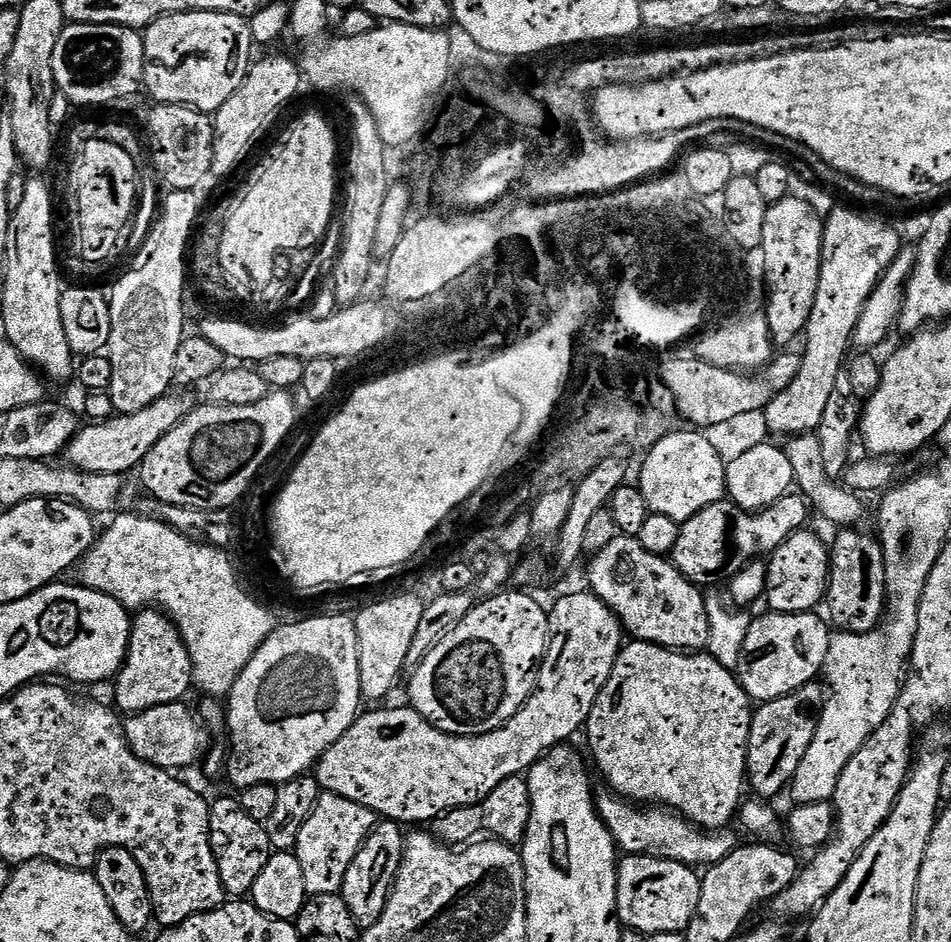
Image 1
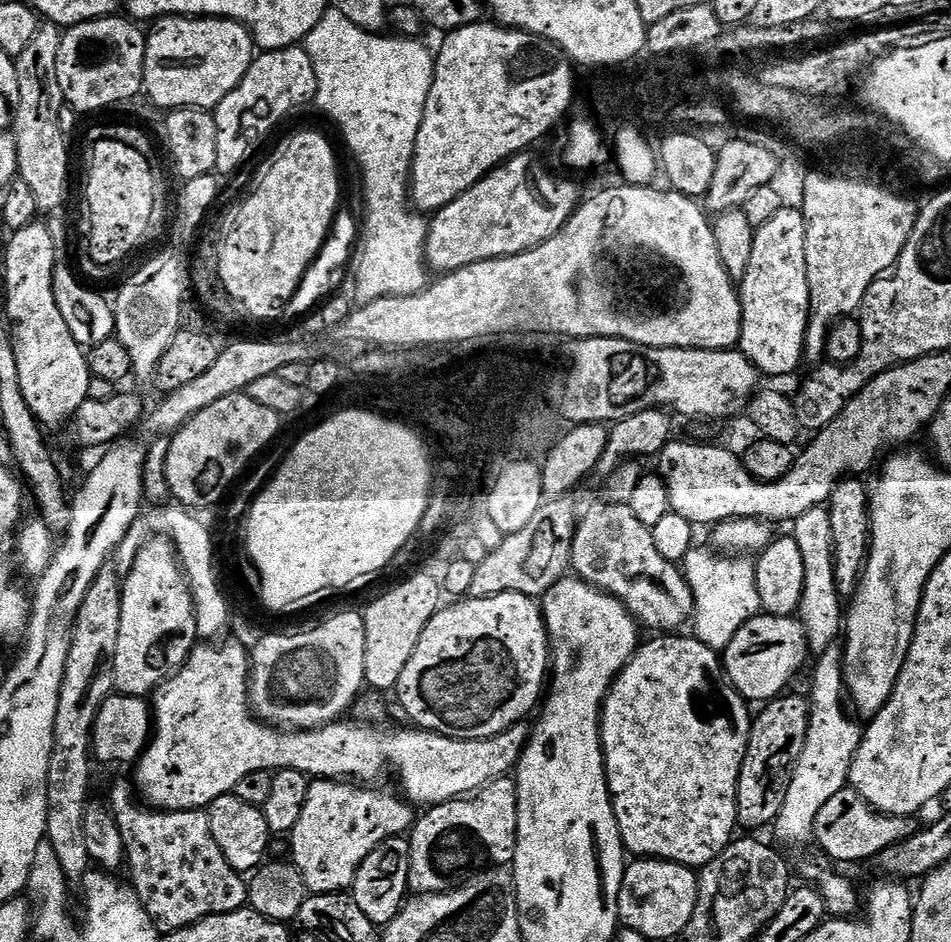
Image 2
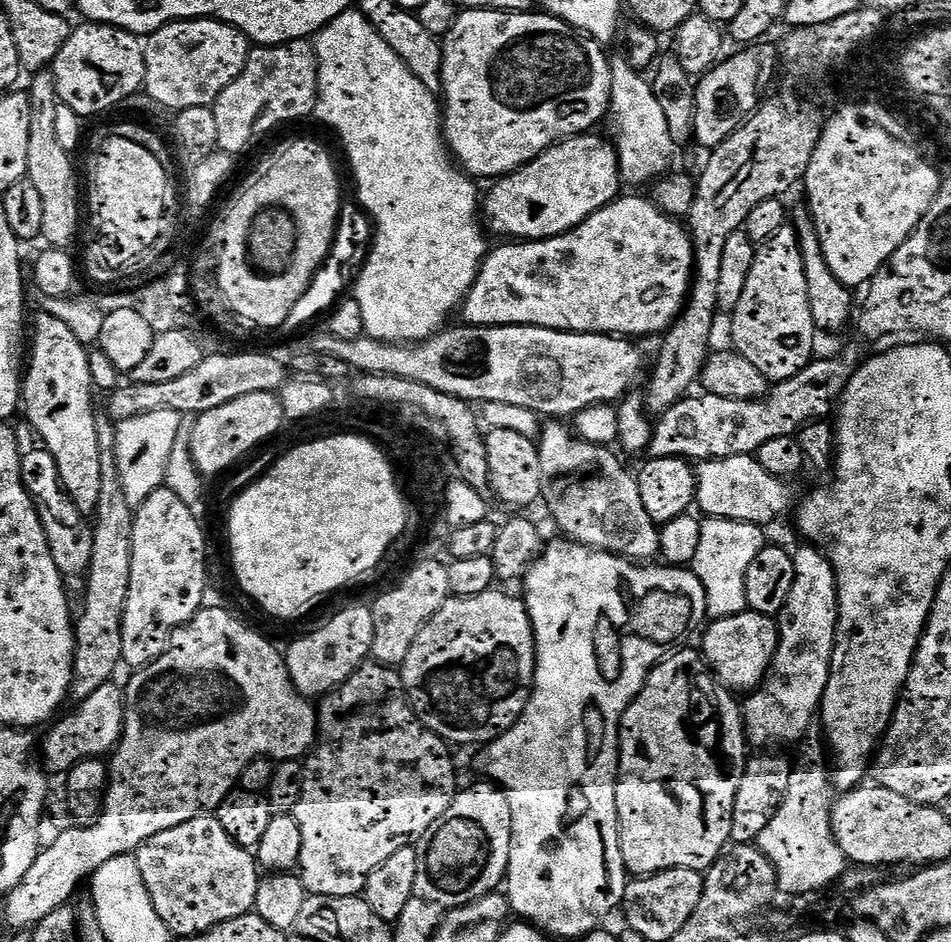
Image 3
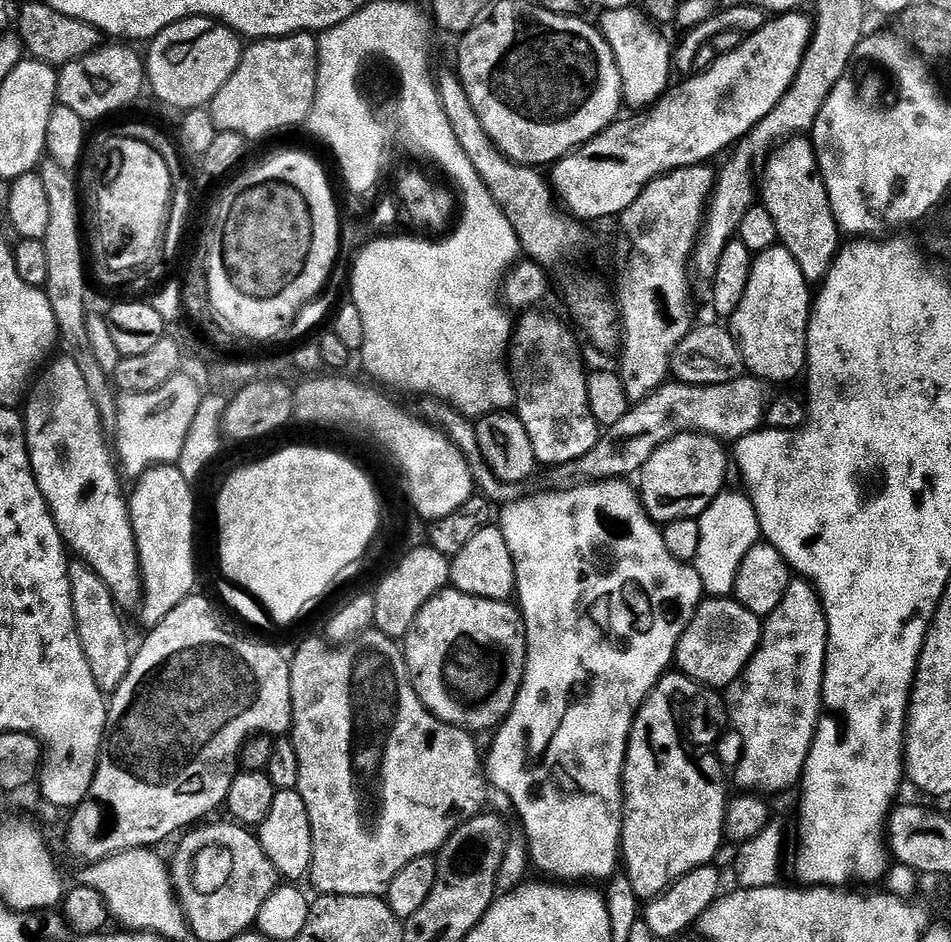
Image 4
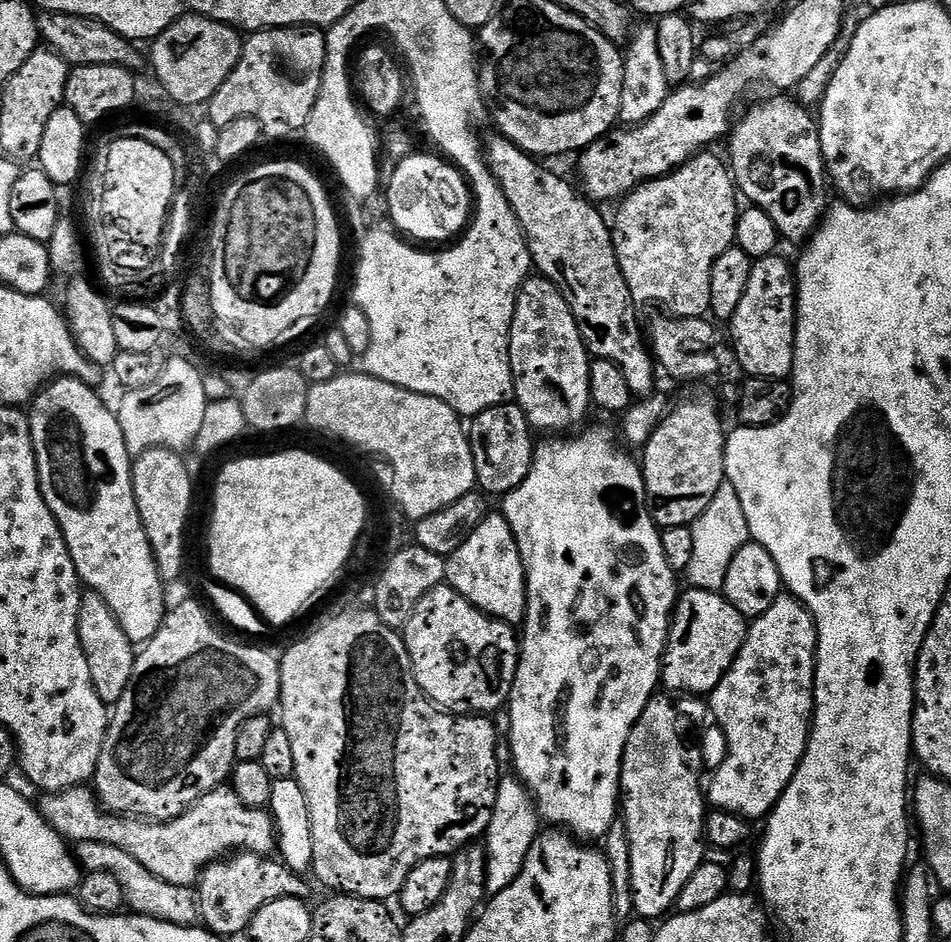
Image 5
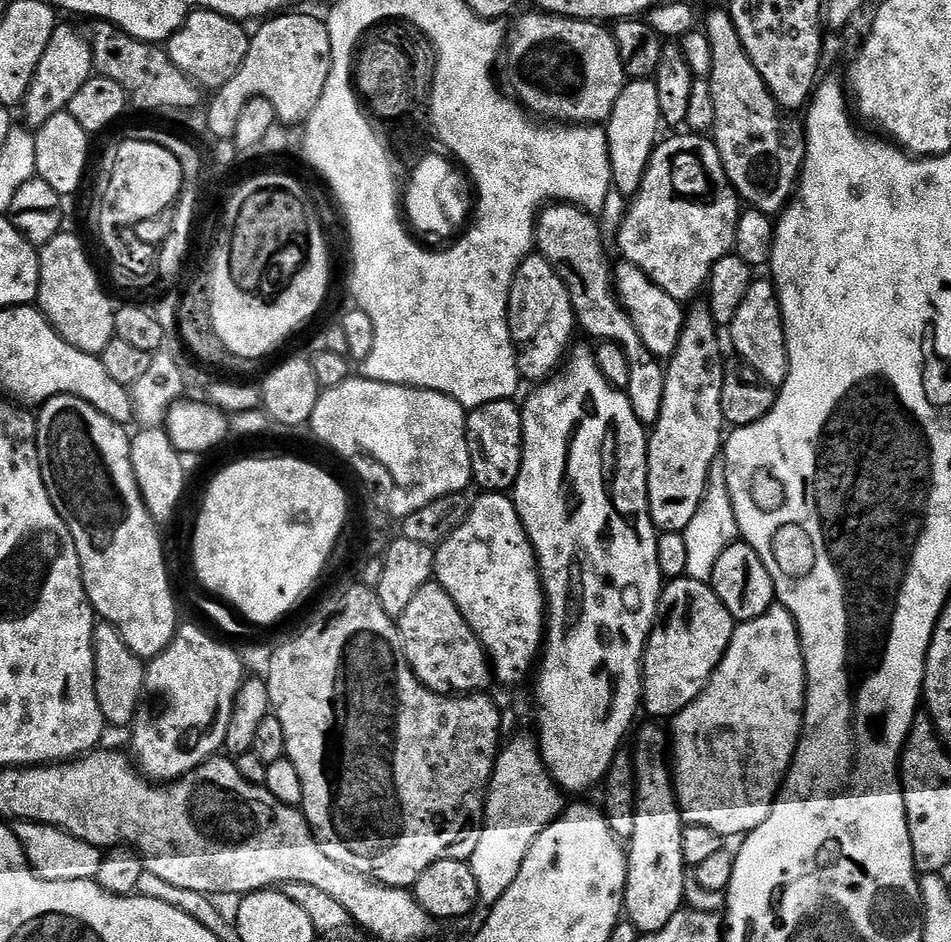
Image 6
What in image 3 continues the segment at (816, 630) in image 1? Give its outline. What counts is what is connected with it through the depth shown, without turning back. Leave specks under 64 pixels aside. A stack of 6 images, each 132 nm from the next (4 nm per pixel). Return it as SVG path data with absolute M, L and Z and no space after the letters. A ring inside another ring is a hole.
M745 610L730 618L712 620L704 630L702 655L708 661L713 676L736 694L748 694L759 688L778 650L780 630L777 621L773 617Z

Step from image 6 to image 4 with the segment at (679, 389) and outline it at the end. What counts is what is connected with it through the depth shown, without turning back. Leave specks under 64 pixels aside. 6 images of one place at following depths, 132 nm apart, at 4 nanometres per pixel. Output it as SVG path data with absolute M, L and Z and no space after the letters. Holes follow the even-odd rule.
M687 432L678 438L672 438L654 454L650 454L650 462L646 462L638 473L638 491L640 501L644 504L644 511L652 517L657 525L663 526L669 520L694 520L699 518L706 506L718 498L720 492L725 491L726 484L724 479L728 476L728 464L730 468L730 456L724 453L725 445L721 441L715 440L710 436L701 436L696 432Z

